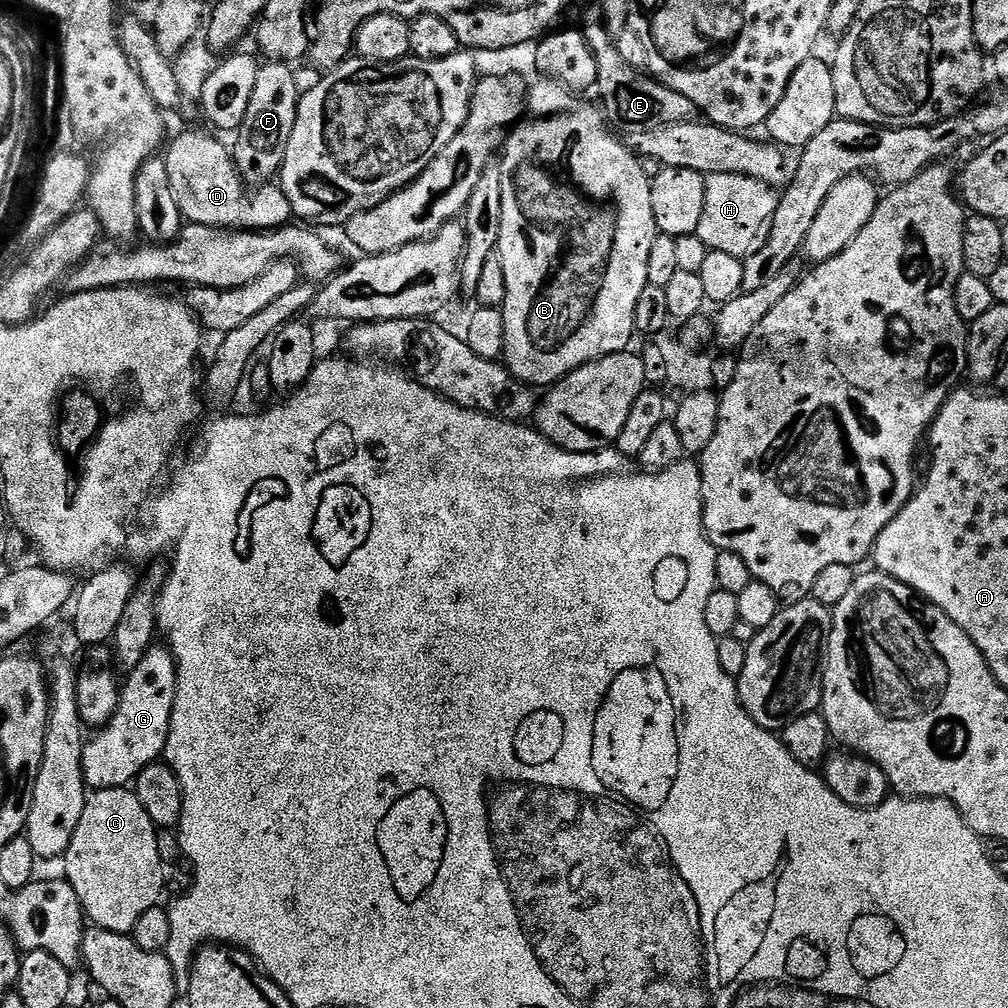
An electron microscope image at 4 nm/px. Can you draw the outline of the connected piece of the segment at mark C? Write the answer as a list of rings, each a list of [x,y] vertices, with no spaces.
[[[131,787],[92,792],[85,799],[82,818],[62,857],[63,875],[78,894],[84,915],[95,927],[131,933],[146,910],[161,903],[164,868],[160,865],[160,840],[156,824],[146,814]]]

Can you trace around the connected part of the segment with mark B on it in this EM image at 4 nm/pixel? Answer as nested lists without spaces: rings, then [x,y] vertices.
[[[544,78],[539,82],[541,84],[534,85],[527,93],[526,104],[540,117],[525,119],[511,129],[498,162],[510,162],[510,166],[514,166],[516,160],[524,160],[532,150],[536,150],[542,160],[556,160],[572,142],[572,168],[578,182],[594,196],[606,198],[612,194],[620,204],[620,212],[518,212],[506,164],[498,164],[502,186],[502,234],[498,234],[496,250],[506,273],[506,298],[502,305],[506,346],[502,363],[513,378],[536,390],[555,386],[562,377],[590,362],[615,352],[629,351],[631,344],[628,343],[637,335],[634,309],[642,290],[648,285],[646,266],[654,238],[658,235],[652,205],[652,181],[649,173],[644,173],[641,157],[609,127],[597,105],[595,108],[579,100],[576,97],[579,95],[554,80]]]

